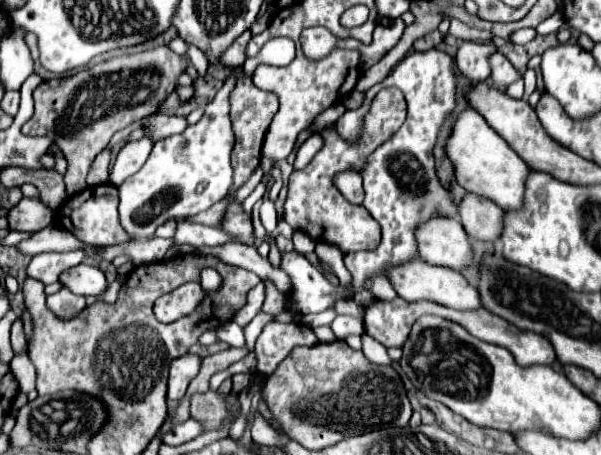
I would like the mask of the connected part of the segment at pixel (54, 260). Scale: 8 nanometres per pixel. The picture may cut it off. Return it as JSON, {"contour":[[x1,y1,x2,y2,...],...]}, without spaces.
{"contour":[[82,251,40,253,40,255,32,257,32,261,30,261,28,269,26,269,26,275,28,277,36,277,42,283,56,283,64,269,78,265,84,259,86,259,86,255]]}

